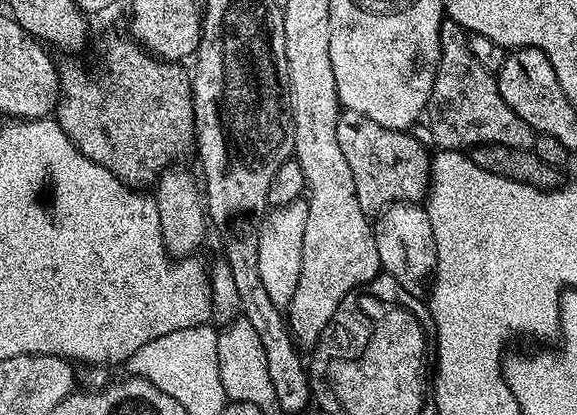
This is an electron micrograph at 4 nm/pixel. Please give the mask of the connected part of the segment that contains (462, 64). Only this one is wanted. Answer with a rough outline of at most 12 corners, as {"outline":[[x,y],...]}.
{"outline":[[441,24],[425,111],[436,147],[532,149],[468,31]]}

